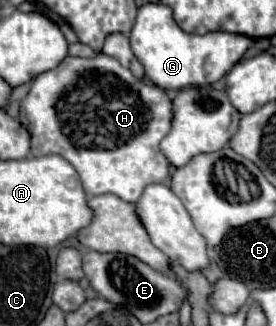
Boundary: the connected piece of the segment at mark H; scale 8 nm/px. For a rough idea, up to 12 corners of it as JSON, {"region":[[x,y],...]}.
{"region":[[66,56],[20,102],[30,156],[138,200],[170,164],[170,98]]}

